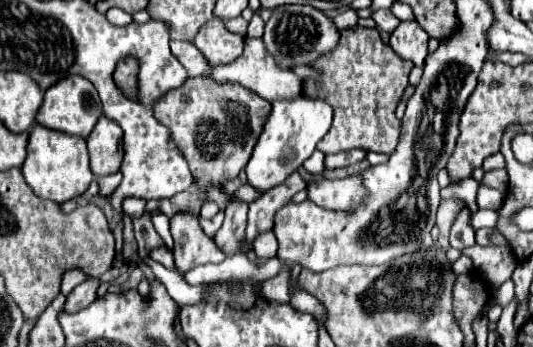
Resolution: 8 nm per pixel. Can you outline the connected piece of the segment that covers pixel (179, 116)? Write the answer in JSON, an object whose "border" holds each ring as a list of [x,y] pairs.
{"border":[[[189,78],[183,86],[163,94],[155,106],[155,118],[169,128],[171,142],[183,154],[199,190],[223,186],[239,176],[243,156],[253,150],[271,102],[239,84],[215,84],[209,78]]]}

